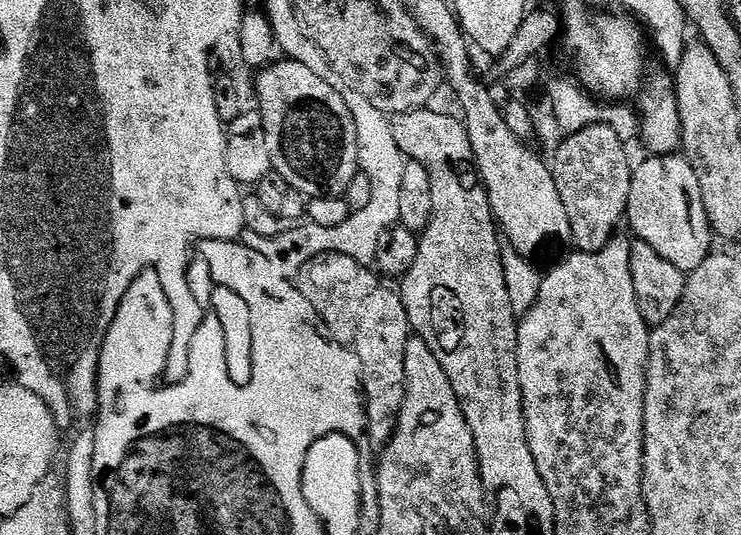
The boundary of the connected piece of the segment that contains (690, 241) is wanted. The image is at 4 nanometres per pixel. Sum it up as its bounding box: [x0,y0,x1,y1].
[626,155,714,272]

